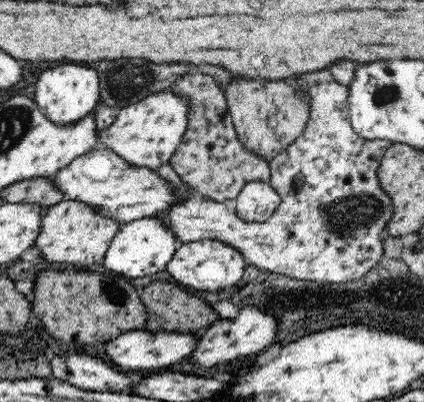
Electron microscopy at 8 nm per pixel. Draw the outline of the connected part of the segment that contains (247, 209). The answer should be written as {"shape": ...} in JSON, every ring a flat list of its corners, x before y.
{"shape":[[250,182,232,203,241,224,266,222,280,204,280,195,270,183]]}

